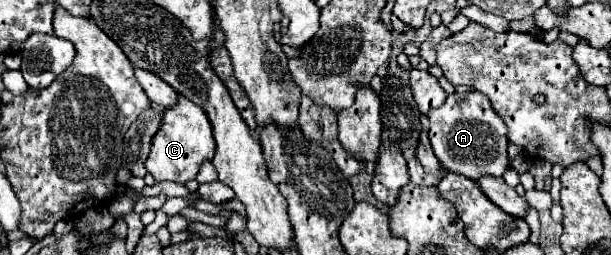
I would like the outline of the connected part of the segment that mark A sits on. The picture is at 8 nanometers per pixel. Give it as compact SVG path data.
M481 92L449 94L445 104L435 108L427 116L429 116L429 140L433 152L449 172L475 180L485 174L501 176L509 166L507 126L501 118L497 118L491 100Z

